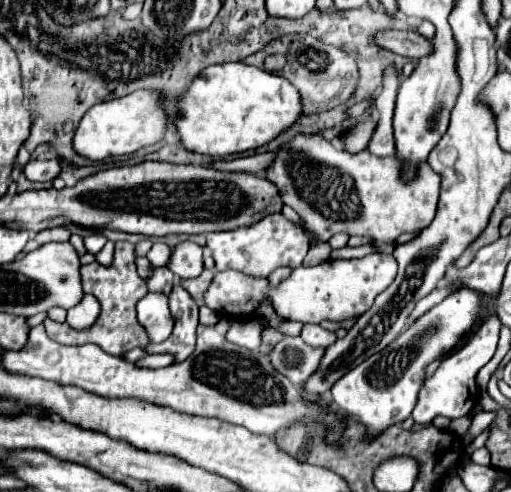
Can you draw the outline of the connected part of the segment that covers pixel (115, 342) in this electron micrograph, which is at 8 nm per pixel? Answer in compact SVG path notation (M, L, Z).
M116 242L116 254L114 254L112 266L104 268L98 262L82 266L80 272L82 272L84 292L90 292L102 304L102 312L98 316L98 324L94 324L90 330L78 332L78 330L70 330L70 326L66 326L66 324L58 324L58 322L52 322L50 318L46 318L44 320L46 334L54 342L66 344L66 346L96 344L104 352L114 354L114 356L122 356L128 348L134 348L134 346L144 348L148 344L148 338L146 338L146 332L142 332L142 326L138 326L136 304L138 304L140 298L146 296L148 286L146 286L146 282L142 282L142 278L138 278L138 274L134 270L134 258L136 258L134 244L130 244L130 242Z

